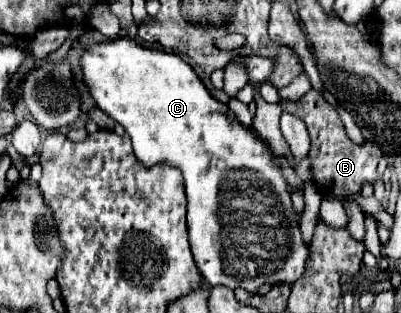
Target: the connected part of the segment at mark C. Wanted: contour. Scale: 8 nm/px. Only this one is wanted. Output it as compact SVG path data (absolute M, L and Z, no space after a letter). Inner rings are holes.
M120 37L118 41L110 41L110 43L96 43L96 45L86 45L86 51L80 59L82 63L82 71L84 71L84 81L90 89L90 95L94 97L96 105L106 111L112 119L116 119L116 123L120 123L126 133L130 135L132 139L132 145L134 145L134 153L136 153L136 159L142 161L144 167L154 167L154 165L170 165L170 167L176 167L180 173L182 173L182 179L184 179L184 191L186 191L186 199L188 199L188 237L190 237L190 247L192 247L192 255L194 255L194 261L204 277L204 281L208 285L226 285L230 289L244 289L248 293L256 293L256 289L260 285L276 285L276 283L288 283L288 285L294 285L306 271L306 263L308 263L308 257L310 257L310 245L304 243L304 237L302 237L302 231L300 231L300 219L298 215L294 213L294 205L290 201L290 187L284 179L284 171L282 171L282 165L280 165L280 157L274 155L272 147L268 145L266 139L262 139L254 127L244 127L236 117L234 113L228 109L228 105L216 101L208 89L204 87L204 83L200 81L200 77L196 75L196 71L184 63L178 55L174 53L166 53L166 51L156 51L156 49L146 49L142 45L138 45L136 41L130 41L130 39L124 39ZM214 103L222 105L222 111L218 111L214 107Z

